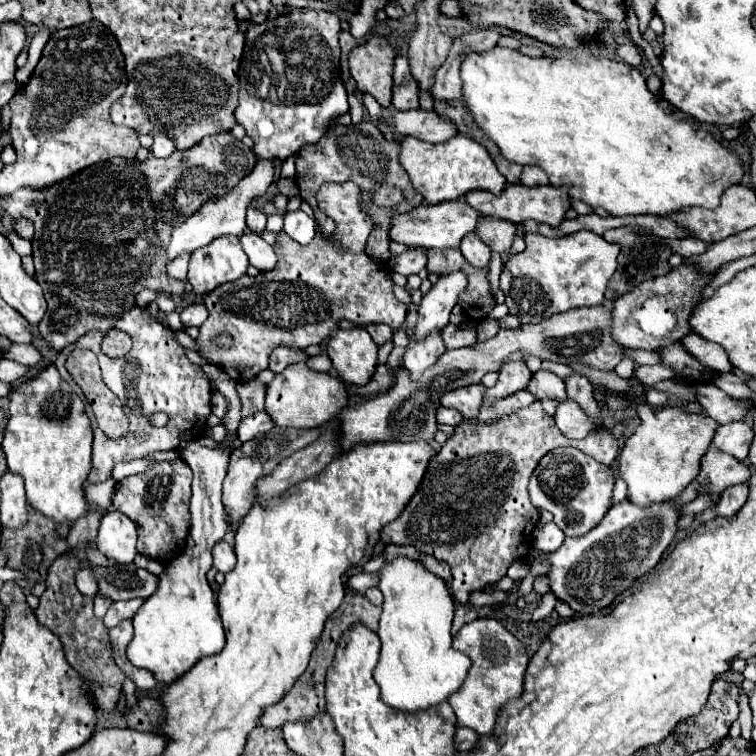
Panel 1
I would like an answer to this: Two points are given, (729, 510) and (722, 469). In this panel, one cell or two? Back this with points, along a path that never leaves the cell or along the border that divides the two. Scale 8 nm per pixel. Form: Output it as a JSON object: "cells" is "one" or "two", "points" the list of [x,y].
{"cells":"two","points":[[716,512],[719,503],[719,498],[726,489],[729,489],[729,486],[736,486],[741,485],[742,483],[748,483]]}

